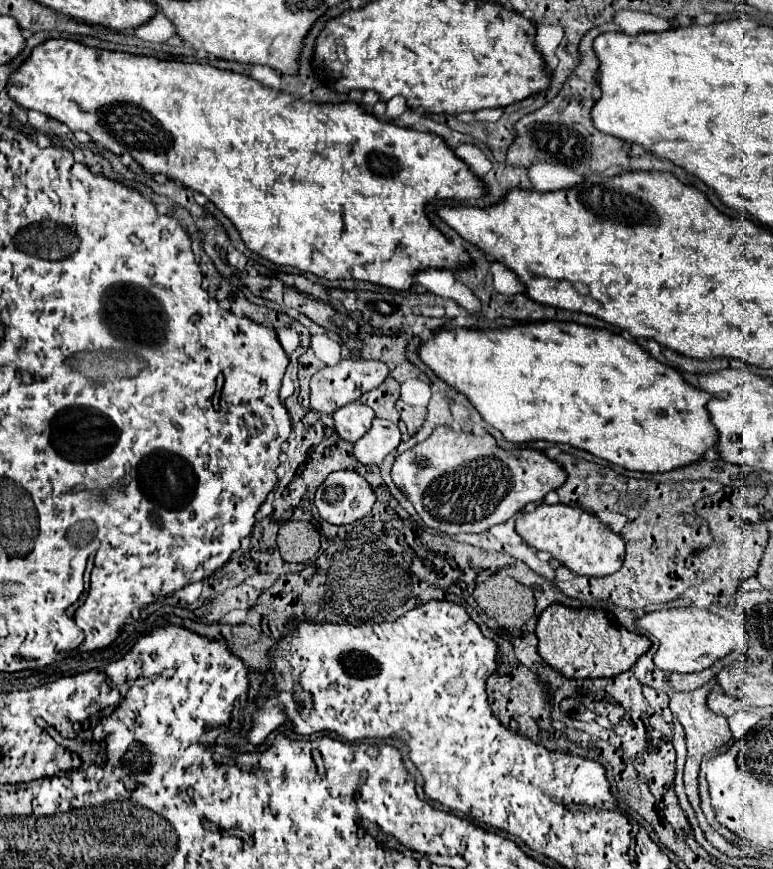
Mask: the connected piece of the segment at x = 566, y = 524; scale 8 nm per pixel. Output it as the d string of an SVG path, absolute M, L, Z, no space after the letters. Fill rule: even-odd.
M539 504L533 512L517 518L517 532L535 550L547 550L569 570L583 576L607 576L621 568L625 556L625 542L619 534L599 522L597 516L567 504Z

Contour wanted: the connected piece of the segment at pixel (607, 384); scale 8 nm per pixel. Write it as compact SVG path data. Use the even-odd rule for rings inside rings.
M527 322L519 324L513 328L503 328L503 330L439 330L433 340L423 342L419 350L421 360L441 378L445 380L451 388L455 386L457 390L465 392L471 404L481 412L487 424L495 426L505 440L523 444L531 440L547 440L547 442L561 442L561 444L571 444L575 448L581 448L585 452L591 452L597 458L603 458L611 464L617 464L627 470L639 470L639 472L667 472L675 468L683 468L687 464L695 464L703 460L705 452L709 448L717 446L717 430L711 424L709 412L707 412L707 402L711 400L711 394L695 388L689 384L681 372L677 372L673 366L667 366L653 358L645 348L641 348L633 340L625 340L621 334L613 334L609 330L599 330L599 328L587 328L579 326L573 322Z

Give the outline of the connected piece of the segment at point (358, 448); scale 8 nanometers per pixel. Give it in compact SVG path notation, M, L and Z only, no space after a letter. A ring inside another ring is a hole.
M375 418L369 432L353 446L353 456L361 464L381 464L383 458L401 442L399 428L383 418Z

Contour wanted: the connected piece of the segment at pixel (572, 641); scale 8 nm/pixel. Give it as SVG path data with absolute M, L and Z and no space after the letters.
M551 604L537 620L539 656L567 678L611 678L629 670L635 660L649 650L651 640L643 634L625 630L607 612L595 608L569 608Z

